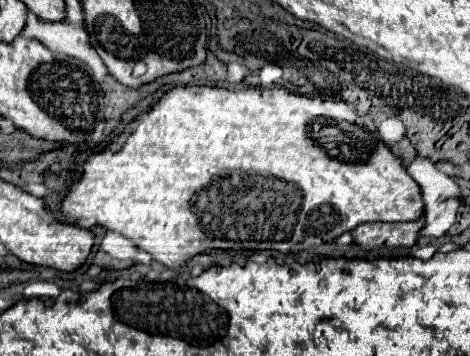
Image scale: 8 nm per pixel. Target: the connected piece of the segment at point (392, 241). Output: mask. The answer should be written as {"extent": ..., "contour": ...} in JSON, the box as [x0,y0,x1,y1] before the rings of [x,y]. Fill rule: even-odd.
{"extent":[351,218,425,250],"contour":[[[423,218],[415,222],[397,222],[397,224],[369,222],[369,224],[357,226],[351,232],[351,236],[353,236],[353,242],[363,246],[365,250],[373,250],[379,246],[411,248],[417,242],[417,236],[423,224],[425,224]]]}

